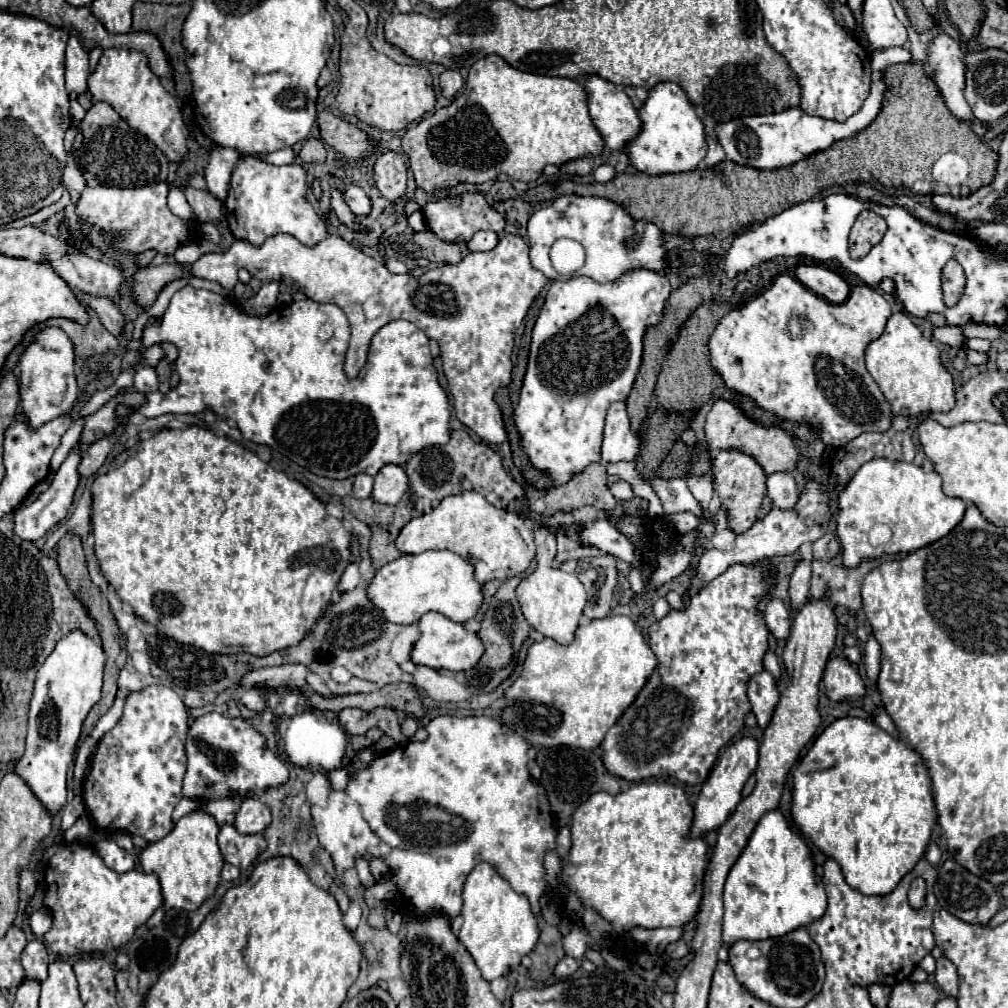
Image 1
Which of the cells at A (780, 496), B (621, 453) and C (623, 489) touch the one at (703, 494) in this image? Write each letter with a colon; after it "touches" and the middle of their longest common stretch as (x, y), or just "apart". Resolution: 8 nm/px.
A: apart
B: apart
C: apart

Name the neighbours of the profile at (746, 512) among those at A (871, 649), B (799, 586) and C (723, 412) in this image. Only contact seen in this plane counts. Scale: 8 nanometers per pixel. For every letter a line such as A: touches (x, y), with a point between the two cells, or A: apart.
A: apart
B: apart
C: touches (746, 454)

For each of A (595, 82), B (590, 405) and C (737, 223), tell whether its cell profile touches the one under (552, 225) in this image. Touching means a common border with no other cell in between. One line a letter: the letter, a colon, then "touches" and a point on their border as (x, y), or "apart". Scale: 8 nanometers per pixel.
A: apart
B: touches (619, 276)
C: touches (612, 202)

